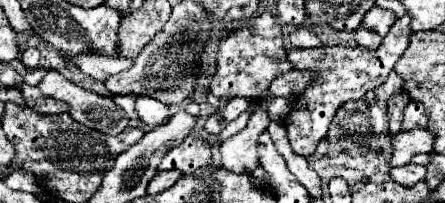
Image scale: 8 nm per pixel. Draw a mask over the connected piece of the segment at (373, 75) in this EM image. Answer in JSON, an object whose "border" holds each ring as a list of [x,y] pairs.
{"border":[[[410,16],[398,18],[400,26],[392,26],[390,34],[384,38],[382,46],[378,50],[362,50],[360,46],[356,48],[314,48],[314,50],[290,50],[290,62],[294,62],[294,68],[298,70],[318,70],[320,78],[312,82],[300,96],[292,98],[294,110],[282,120],[292,148],[302,154],[310,156],[314,154],[318,142],[326,136],[328,124],[332,122],[338,106],[346,100],[356,100],[362,98],[368,90],[374,90],[382,82],[386,82],[390,70],[398,62],[398,58],[406,52],[412,36],[410,28]]]}

